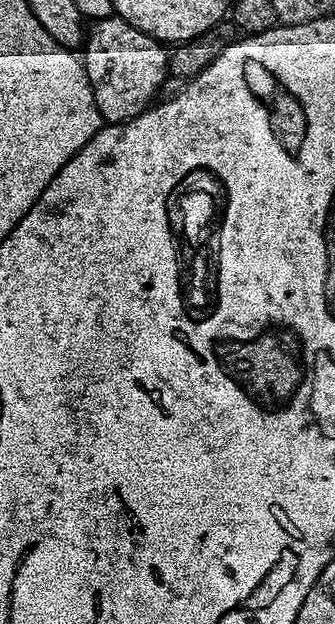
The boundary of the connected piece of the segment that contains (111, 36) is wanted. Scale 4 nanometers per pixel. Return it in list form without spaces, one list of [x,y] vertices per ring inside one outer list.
[[[119,16],[95,19],[87,27],[82,61],[94,92],[94,104],[105,123],[128,122],[153,105],[152,97],[169,77],[169,53],[165,43],[135,30]]]

